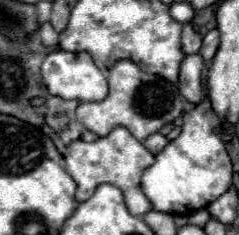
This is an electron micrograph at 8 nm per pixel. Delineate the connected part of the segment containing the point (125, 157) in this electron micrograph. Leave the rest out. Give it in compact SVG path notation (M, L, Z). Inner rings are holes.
M121 126L113 128L109 136L97 138L95 142L75 140L67 146L67 154L65 154L65 168L71 174L71 178L77 182L77 196L75 196L77 202L89 200L95 188L107 182L117 186L123 192L125 204L133 216L141 216L147 210L151 210L151 202L141 190L141 174L153 162L155 162L155 156L127 128L121 128Z

